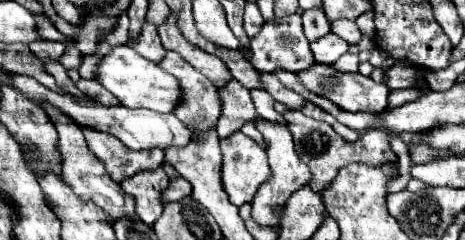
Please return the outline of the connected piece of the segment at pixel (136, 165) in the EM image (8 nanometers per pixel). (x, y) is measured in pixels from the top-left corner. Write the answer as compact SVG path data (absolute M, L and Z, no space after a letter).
M82 128L86 142L90 150L96 154L98 160L104 162L106 170L114 180L130 178L132 174L138 174L140 170L154 170L164 164L164 150L142 150L134 152L128 150L118 138L112 138L110 134Z

